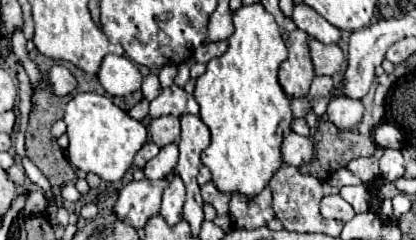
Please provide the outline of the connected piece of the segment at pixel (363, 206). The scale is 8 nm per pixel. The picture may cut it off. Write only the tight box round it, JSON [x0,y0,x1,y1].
[340,183,370,213]

